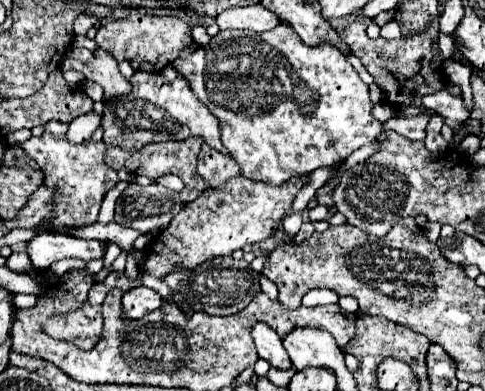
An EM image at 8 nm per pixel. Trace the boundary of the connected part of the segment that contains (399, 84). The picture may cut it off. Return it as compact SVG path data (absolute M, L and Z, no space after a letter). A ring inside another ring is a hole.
M438 18L432 20L430 28L428 28L426 32L422 32L422 34L418 34L418 36L414 36L414 38L408 38L408 40L386 40L386 38L370 40L370 38L366 36L366 26L360 24L360 22L348 24L348 26L340 32L340 36L342 36L342 40L352 48L354 56L364 64L364 68L376 78L376 84L378 84L378 86L384 90L384 94L386 94L384 100L386 100L388 104L392 104L394 108L398 108L398 116L416 116L418 112L428 112L426 108L420 106L420 100L418 100L418 98L420 98L422 94L438 92L440 88L444 88L444 82L446 82L444 74L438 74L438 72L432 72L432 70L430 70L430 60L432 60L432 48L430 48L430 44L432 44L432 38L434 38L434 40L438 38ZM414 84L418 84L418 98L412 102L412 100L410 100L410 92L412 92Z

